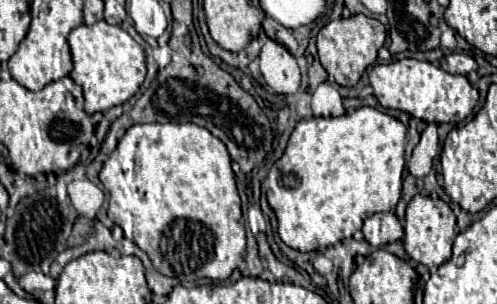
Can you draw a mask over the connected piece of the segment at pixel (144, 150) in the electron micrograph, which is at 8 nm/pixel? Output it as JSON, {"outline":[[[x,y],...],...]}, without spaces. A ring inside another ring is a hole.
{"outline":[[[135,124],[103,164],[99,180],[109,192],[107,216],[123,228],[125,238],[133,240],[161,274],[179,280],[227,280],[243,260],[245,226],[231,158],[225,144],[209,130],[197,124]]]}

